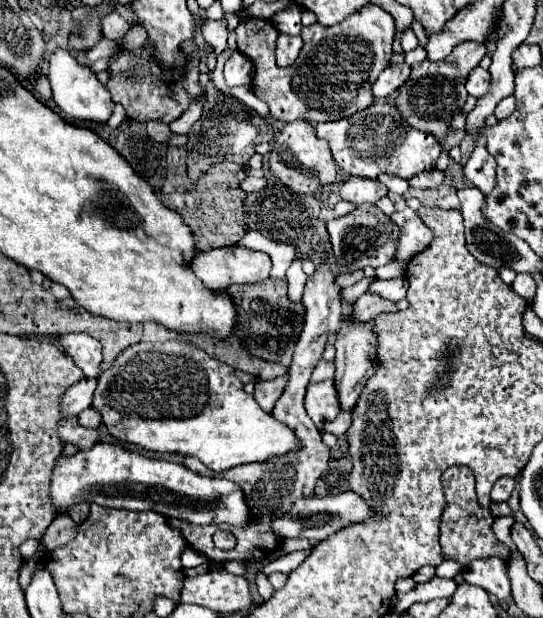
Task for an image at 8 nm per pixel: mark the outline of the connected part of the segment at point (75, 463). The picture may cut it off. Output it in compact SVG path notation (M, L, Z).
M98 442L94 448L86 452L78 452L72 458L60 458L52 476L52 500L56 500L56 510L66 512L68 506L78 502L96 502L106 508L126 508L126 510L154 510L166 518L182 518L192 524L248 524L248 506L244 504L244 496L240 492L240 486L236 486L230 480L222 478L204 478L182 464L156 460L150 456L144 456L140 452L128 450L120 444L108 444Z

